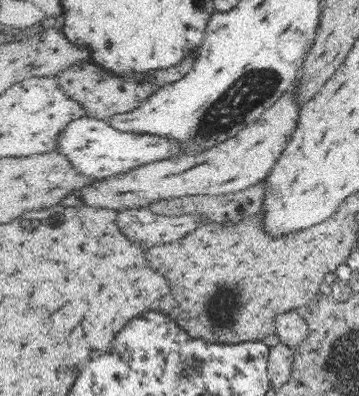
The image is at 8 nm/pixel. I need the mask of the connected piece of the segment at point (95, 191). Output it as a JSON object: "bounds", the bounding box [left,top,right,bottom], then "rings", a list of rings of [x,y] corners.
{"bounds":[81,93,299,209],"rings":[[[285,93],[273,107],[269,107],[257,121],[249,123],[241,133],[237,133],[237,137],[231,137],[227,141],[223,141],[221,145],[195,155],[183,155],[183,157],[175,157],[175,159],[165,159],[165,161],[155,161],[143,167],[137,167],[129,173],[117,175],[117,177],[109,177],[105,181],[95,181],[93,185],[81,189],[81,199],[85,205],[89,207],[105,207],[105,209],[133,209],[133,207],[147,207],[153,201],[165,197],[167,203],[172,201],[169,197],[191,196],[191,195],[225,195],[241,189],[247,189],[249,185],[261,181],[267,177],[267,173],[271,171],[271,167],[275,165],[277,157],[281,155],[285,143],[287,143],[287,135],[291,135],[291,131],[297,127],[297,117],[299,117],[299,105],[293,101],[291,93]]]}

